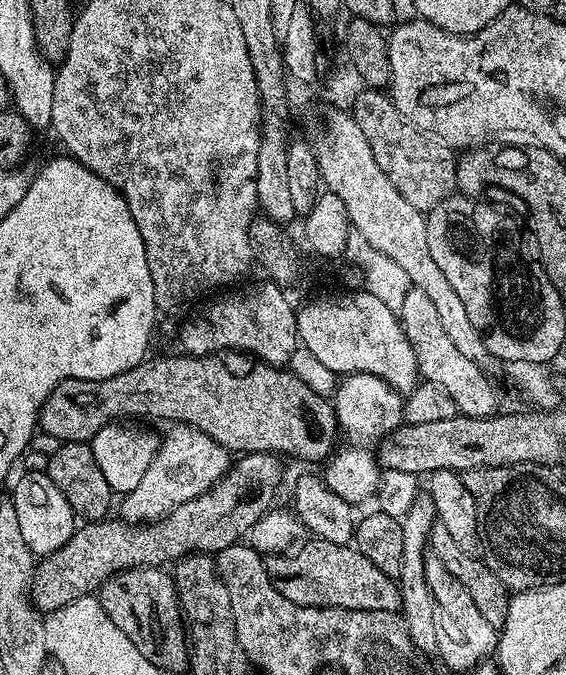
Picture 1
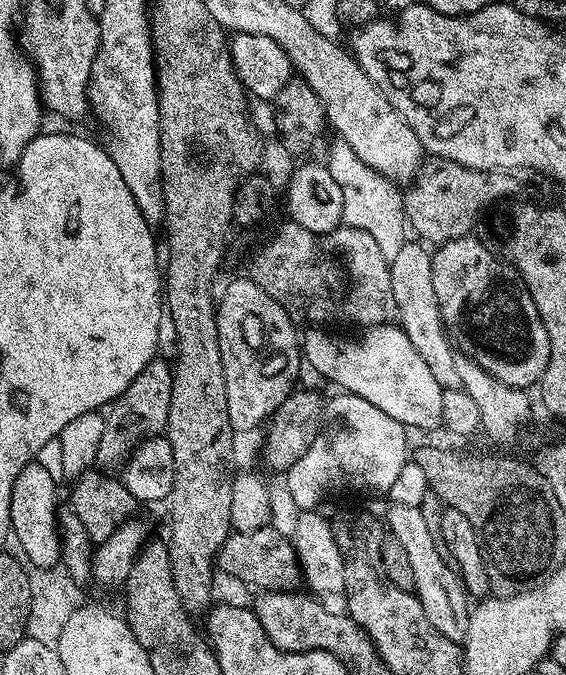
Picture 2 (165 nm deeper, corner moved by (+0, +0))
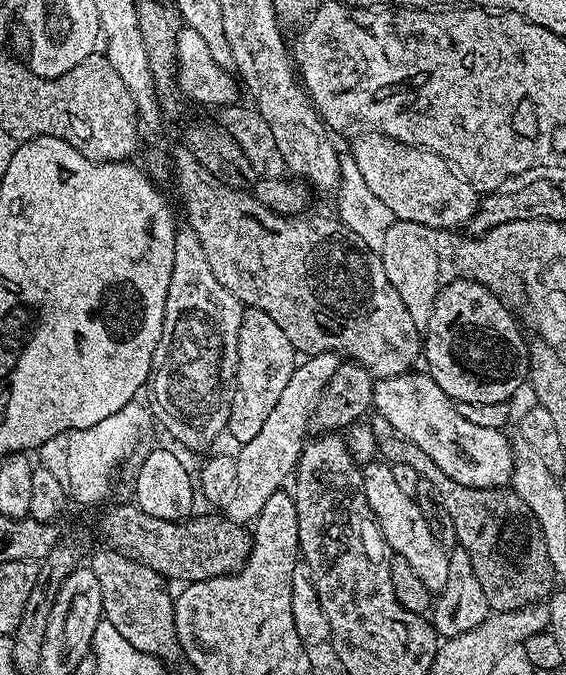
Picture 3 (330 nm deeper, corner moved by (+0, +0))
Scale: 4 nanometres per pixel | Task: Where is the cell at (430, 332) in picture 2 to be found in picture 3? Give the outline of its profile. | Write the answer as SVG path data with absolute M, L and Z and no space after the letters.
M395 219L383 239L380 261L386 266L386 278L390 278L390 286L398 290L398 298L406 310L410 310L410 318L414 318L414 326L422 330L428 327L428 319L434 310L434 302L442 287L440 280L440 244L436 241L437 229L422 226L422 222L406 222Z

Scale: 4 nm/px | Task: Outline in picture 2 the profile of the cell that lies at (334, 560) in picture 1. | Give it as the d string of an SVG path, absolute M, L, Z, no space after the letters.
M275 526L249 532L233 531L221 546L216 564L219 571L221 568L226 575L244 584L253 584L256 590L292 590L297 587L302 576L296 549L292 547L289 537L285 533L283 536Z

